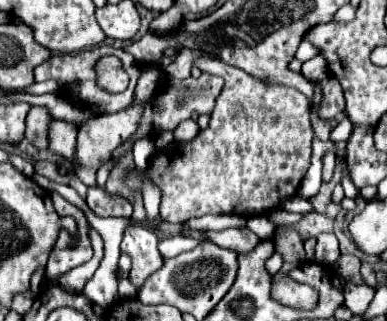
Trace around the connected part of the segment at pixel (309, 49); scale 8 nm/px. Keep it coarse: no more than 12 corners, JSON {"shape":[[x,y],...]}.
{"shape":[[301,41],[297,59],[307,61],[319,55],[319,49],[307,41]]}

